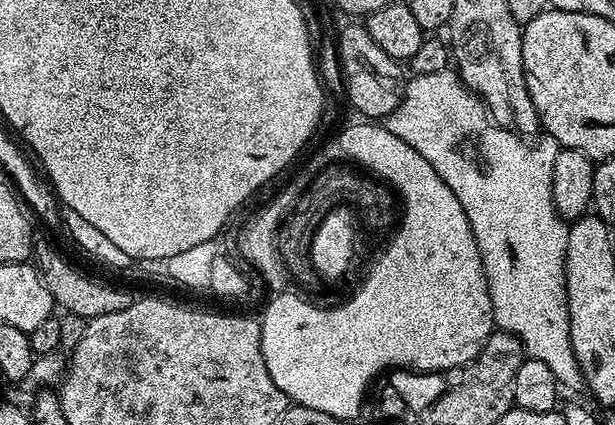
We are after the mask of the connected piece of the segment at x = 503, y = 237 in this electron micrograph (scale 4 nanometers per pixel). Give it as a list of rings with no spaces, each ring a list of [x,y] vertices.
[[[452,68],[409,77],[404,98],[396,111],[388,115],[386,125],[398,140],[406,140],[414,152],[422,152],[423,158],[430,160],[430,168],[434,168],[434,172],[446,180],[450,192],[458,196],[458,204],[462,204],[462,212],[466,212],[466,220],[470,220],[482,256],[493,323],[501,331],[515,334],[524,345],[527,357],[547,364],[561,387],[581,389],[582,375],[570,340],[568,293],[564,287],[564,249],[569,223],[556,211],[551,188],[554,160],[562,149],[560,143],[544,136],[536,140],[541,142],[531,146],[528,143],[531,141],[513,130],[496,125],[483,100],[464,85],[459,73]]]

